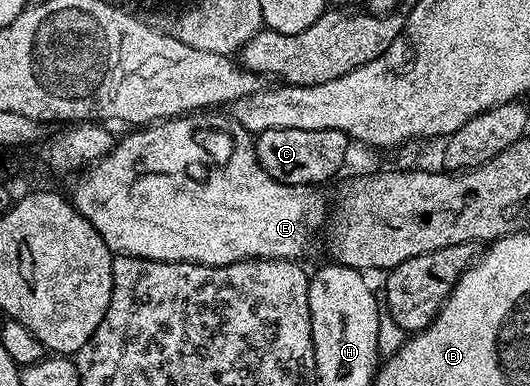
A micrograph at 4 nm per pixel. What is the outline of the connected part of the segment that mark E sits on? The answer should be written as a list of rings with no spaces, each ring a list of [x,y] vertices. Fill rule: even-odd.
[[[195,110],[189,114],[183,114],[181,116],[176,116],[168,120],[159,120],[155,123],[148,124],[145,126],[135,127],[133,130],[127,131],[130,132],[126,137],[119,139],[115,143],[114,147],[111,148],[110,153],[106,156],[103,156],[101,160],[97,161],[85,173],[86,177],[79,182],[78,185],[74,188],[74,196],[72,195],[72,203],[74,209],[80,213],[84,218],[88,218],[88,222],[92,222],[92,226],[100,234],[100,238],[104,238],[104,242],[110,247],[111,252],[115,254],[121,254],[123,256],[139,256],[145,260],[163,260],[164,262],[188,262],[189,264],[207,264],[213,268],[219,268],[225,264],[235,264],[241,260],[293,260],[297,261],[298,256],[302,256],[306,252],[306,247],[310,244],[310,231],[313,228],[316,228],[320,224],[320,220],[328,214],[328,200],[325,200],[321,196],[319,189],[317,187],[308,185],[308,184],[285,184],[280,182],[276,178],[272,178],[272,174],[268,174],[262,169],[258,164],[258,159],[256,158],[256,150],[254,149],[254,136],[248,130],[244,130],[244,126],[240,126],[229,114],[223,114],[222,116],[218,110]]]

